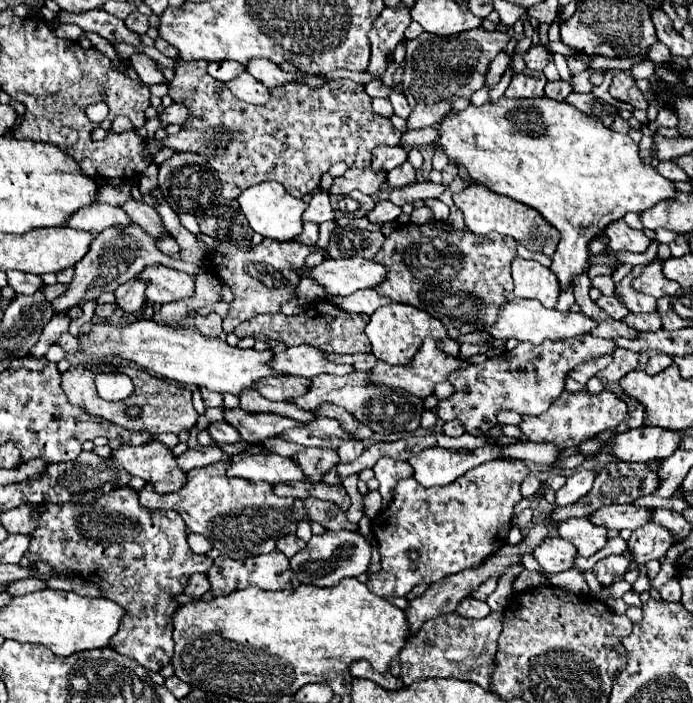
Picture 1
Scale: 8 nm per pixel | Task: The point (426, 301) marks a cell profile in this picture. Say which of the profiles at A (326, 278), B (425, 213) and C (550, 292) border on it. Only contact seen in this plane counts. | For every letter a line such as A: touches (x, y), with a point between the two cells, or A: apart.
A: touches (384, 272)
B: touches (422, 224)
C: touches (511, 277)

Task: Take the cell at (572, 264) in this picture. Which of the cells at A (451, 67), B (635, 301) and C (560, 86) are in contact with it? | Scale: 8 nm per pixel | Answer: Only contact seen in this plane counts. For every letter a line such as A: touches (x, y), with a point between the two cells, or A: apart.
A: touches (441, 119)
B: apart
C: touches (554, 98)

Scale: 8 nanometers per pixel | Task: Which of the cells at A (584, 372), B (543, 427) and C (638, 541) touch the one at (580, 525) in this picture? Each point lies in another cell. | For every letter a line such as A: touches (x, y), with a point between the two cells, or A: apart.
A: apart
B: apart
C: apart

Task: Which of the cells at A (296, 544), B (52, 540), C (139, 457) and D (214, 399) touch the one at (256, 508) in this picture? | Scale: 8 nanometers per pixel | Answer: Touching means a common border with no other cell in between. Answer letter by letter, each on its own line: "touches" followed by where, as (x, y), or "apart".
A: touches (282, 536)
B: touches (161, 510)
C: touches (167, 492)
D: apart

